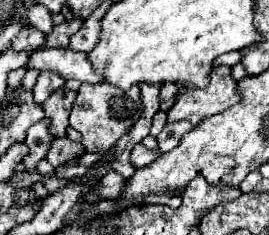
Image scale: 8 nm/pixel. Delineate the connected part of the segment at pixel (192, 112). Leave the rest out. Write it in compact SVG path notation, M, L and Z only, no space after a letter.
M220 65L212 71L212 79L206 89L182 87L176 99L178 101L167 112L167 123L187 120L196 126L202 119L236 105L240 101L240 93L232 79L232 69Z

